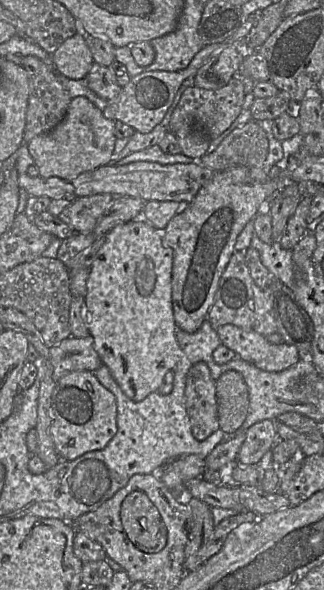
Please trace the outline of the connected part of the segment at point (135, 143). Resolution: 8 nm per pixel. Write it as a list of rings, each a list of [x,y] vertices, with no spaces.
[[[194,78],[185,79],[179,87],[178,91],[176,92],[173,102],[168,108],[162,121],[159,124],[157,124],[149,133],[143,134],[135,131],[134,134],[129,138],[129,141],[127,145],[124,147],[124,149],[119,154],[112,155],[111,160],[115,162],[120,159],[123,159],[124,157],[134,152],[144,150],[154,145],[158,146],[158,143],[168,131],[168,126],[173,115],[173,111],[179,103],[183,92],[187,89],[187,86],[189,87],[192,85],[194,85]]]

